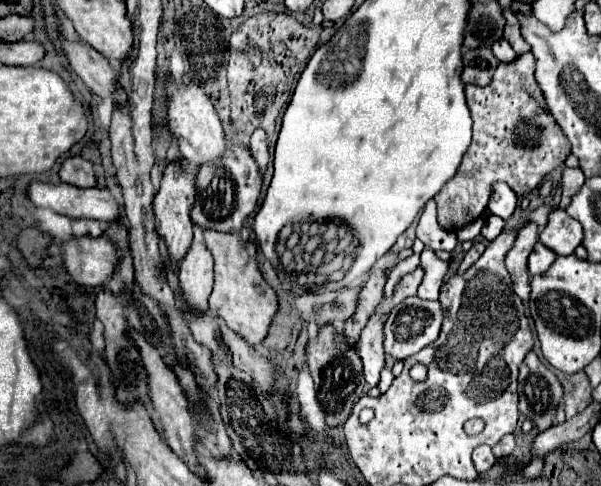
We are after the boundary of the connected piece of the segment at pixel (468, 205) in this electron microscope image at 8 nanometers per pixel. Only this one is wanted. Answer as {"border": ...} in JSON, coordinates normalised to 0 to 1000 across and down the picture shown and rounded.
{"border":[[[882,107],[862,115],[852,128],[832,128],[812,177],[772,173],[772,189],[775,189],[775,210],[789,247],[785,296],[775,309],[755,366],[749,366],[739,379],[739,387],[722,403],[729,420],[729,461],[745,477],[765,473],[769,465],[782,461],[809,432],[815,399],[819,399],[819,383],[825,374],[842,374],[859,395],[859,403],[872,403],[892,391],[902,366],[915,358],[925,342],[938,337],[938,329],[948,317],[948,292],[942,276],[912,235],[902,189],[895,185],[895,177],[889,177],[889,115]]]}

